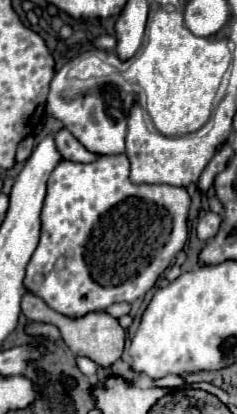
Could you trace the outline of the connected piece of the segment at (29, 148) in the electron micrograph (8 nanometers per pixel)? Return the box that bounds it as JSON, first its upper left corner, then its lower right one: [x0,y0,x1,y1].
[16,135,35,163]

